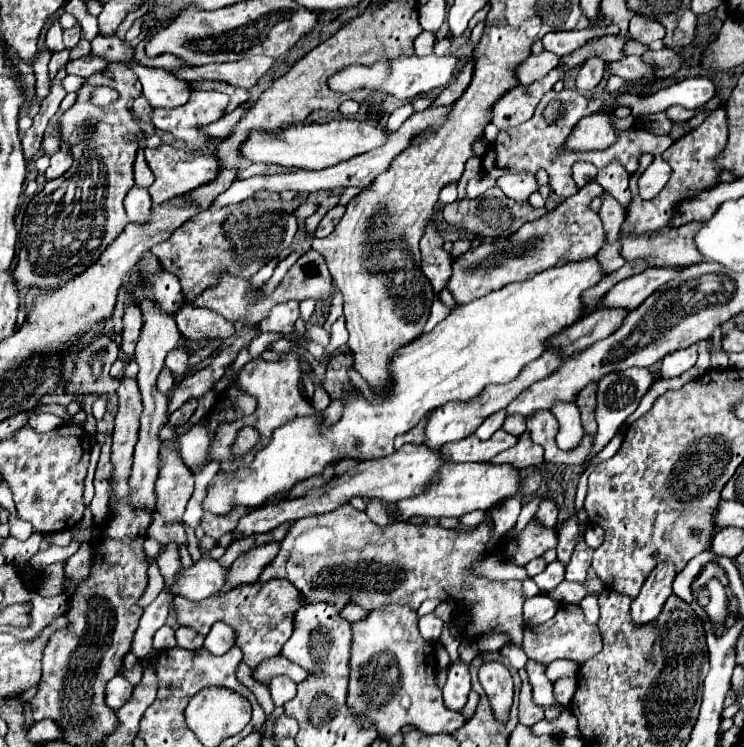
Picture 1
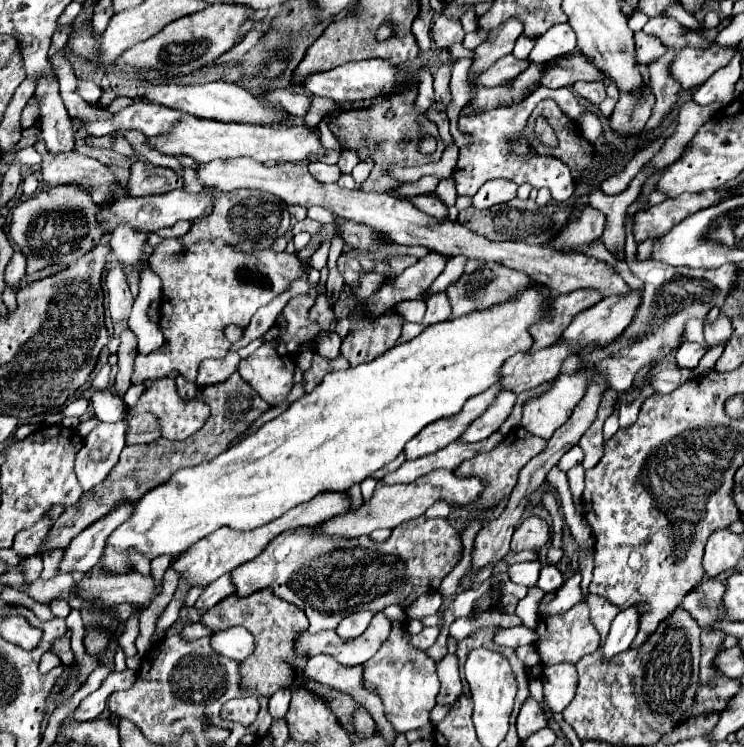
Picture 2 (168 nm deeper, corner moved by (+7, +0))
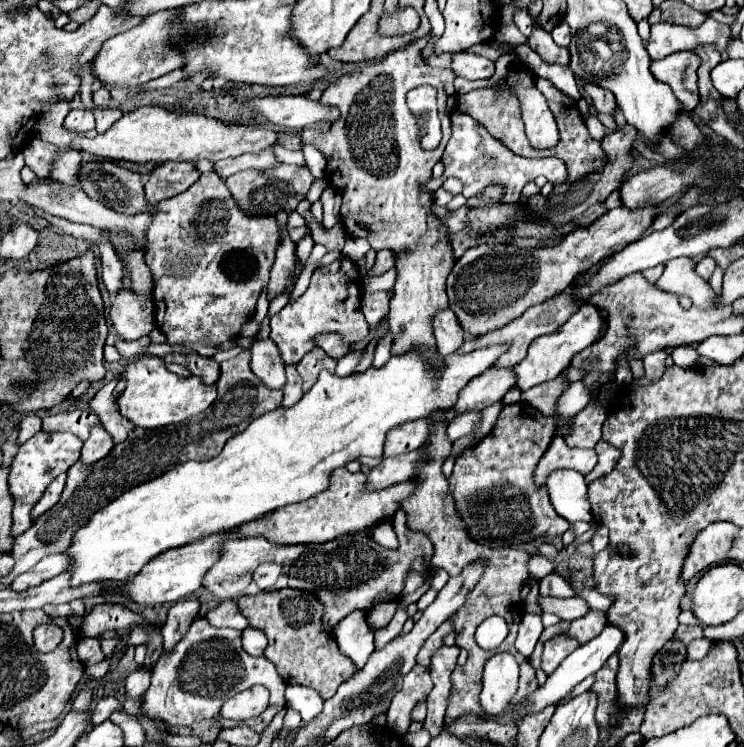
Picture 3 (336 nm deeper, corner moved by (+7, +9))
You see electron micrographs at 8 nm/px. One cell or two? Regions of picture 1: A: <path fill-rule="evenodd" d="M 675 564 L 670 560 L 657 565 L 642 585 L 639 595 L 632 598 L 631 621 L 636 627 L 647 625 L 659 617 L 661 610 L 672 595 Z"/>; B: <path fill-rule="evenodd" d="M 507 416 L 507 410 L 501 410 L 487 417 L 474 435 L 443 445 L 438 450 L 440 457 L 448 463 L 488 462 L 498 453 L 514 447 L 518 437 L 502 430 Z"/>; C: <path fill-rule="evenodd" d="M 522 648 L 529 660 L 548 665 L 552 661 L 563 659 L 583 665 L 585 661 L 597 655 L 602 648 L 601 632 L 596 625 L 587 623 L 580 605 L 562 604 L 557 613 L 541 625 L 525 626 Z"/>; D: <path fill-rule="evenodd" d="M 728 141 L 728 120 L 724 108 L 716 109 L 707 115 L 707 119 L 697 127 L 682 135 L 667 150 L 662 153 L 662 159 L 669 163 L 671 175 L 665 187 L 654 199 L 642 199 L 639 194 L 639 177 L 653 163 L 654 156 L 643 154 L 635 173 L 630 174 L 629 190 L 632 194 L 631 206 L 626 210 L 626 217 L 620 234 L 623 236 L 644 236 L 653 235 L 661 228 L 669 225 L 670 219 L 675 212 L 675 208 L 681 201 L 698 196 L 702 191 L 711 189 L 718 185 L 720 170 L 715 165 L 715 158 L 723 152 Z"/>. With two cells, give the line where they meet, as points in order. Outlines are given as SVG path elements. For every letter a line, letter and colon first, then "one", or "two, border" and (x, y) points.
A: one
B: two, border (501, 430), (497, 430), (486, 439), (474, 435)
C: one
D: one

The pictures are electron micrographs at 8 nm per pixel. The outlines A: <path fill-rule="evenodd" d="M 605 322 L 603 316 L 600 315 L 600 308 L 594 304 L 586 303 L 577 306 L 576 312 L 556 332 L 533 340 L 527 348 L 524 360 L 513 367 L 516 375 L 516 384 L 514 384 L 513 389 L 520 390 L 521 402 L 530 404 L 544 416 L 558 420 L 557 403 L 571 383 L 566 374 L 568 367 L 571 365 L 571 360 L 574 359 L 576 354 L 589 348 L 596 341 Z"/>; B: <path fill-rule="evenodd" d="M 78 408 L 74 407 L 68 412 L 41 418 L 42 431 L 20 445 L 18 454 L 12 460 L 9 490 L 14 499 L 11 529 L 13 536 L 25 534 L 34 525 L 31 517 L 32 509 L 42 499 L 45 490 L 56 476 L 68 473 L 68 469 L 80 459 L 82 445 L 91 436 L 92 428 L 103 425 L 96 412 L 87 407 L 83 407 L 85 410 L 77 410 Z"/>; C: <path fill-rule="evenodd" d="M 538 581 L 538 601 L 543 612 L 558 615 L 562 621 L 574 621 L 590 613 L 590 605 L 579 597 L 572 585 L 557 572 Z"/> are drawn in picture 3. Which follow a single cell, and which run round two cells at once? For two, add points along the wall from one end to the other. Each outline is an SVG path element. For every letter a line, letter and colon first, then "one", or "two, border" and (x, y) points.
A: two, border (565, 371), (563, 370), (551, 380), (538, 383), (521, 393)
B: two, border (42, 431), (68, 431), (74, 434), (82, 443)
C: two, border (577, 595), (564, 598), (539, 596)

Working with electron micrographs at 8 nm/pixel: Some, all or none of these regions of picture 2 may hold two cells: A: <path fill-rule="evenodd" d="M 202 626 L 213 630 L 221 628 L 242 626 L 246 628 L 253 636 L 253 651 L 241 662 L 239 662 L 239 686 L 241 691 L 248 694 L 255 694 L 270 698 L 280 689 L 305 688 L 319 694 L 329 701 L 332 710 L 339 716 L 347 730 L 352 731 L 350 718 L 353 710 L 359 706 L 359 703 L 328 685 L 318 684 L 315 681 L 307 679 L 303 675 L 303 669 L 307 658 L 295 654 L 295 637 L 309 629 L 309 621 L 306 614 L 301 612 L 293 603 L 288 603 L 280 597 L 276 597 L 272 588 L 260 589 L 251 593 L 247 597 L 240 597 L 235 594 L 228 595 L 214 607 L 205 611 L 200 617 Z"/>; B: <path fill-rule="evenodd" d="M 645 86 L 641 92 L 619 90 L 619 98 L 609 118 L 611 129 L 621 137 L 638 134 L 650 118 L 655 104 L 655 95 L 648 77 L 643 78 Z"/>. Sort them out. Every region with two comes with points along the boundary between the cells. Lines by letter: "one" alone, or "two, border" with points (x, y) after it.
A: one
B: one

